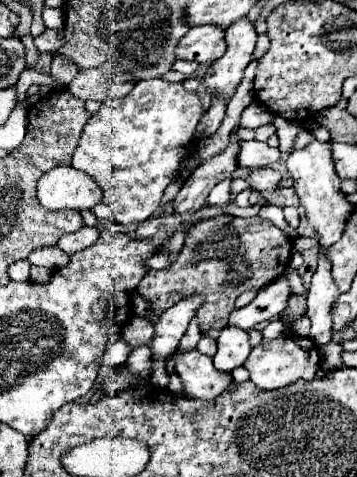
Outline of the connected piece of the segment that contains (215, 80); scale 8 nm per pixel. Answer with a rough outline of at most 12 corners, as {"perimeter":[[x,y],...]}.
{"perimeter":[[246,16],[226,28],[226,52],[202,78],[230,100],[252,60],[256,30]]}

